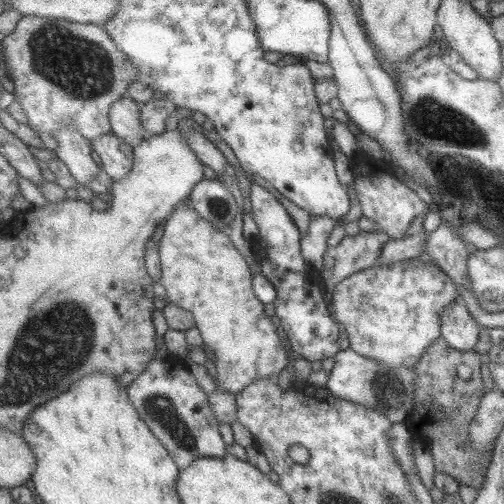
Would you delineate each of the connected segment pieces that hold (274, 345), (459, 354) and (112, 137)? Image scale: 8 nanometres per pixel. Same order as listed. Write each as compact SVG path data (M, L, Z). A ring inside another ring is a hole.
M184 202L175 206L173 214L169 215L163 227L158 248L162 268L162 278L159 281L166 290L170 304L189 310L194 315L205 345L216 355L218 388L237 395L255 380L271 378L283 372L289 366L286 346L277 334L277 326L265 314L265 304L254 292L254 276L245 256L229 240L228 233L217 230L211 221L205 220Z
M442 337L433 342L427 353L423 355L423 358L415 367L415 373L417 373L417 378L415 378L416 404L410 418L405 422L413 433L413 438L423 439L429 444L431 451L433 451L437 472L450 474L458 480L458 484L465 484L480 491L486 484L487 470L489 470L494 456L494 452L491 452L489 456L481 458L479 452L473 448L471 433L468 432L470 423L477 417L483 397L486 394L485 386L483 386L483 374L481 374L481 354L474 351L453 349L447 343L447 340ZM461 364L466 364L472 369L472 374L468 379L462 380L459 378L459 368L457 366L461 366Z
M114 132L90 142L94 150L99 154L102 167L113 177L114 181L121 182L131 173L134 165L134 147L129 145Z

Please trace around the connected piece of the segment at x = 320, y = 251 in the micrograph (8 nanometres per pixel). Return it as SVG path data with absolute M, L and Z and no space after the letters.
M329 215L312 217L306 236L302 238L302 254L318 275L326 269L323 258L325 252L331 251L329 237L336 226L337 221Z

